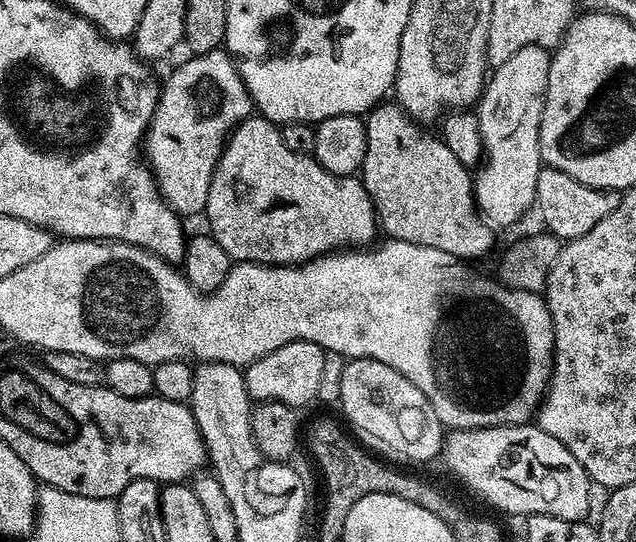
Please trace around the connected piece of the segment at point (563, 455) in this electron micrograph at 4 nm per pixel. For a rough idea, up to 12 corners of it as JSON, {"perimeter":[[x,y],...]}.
{"perimeter":[[528,423],[450,430],[440,458],[509,515],[589,516],[589,474]]}

